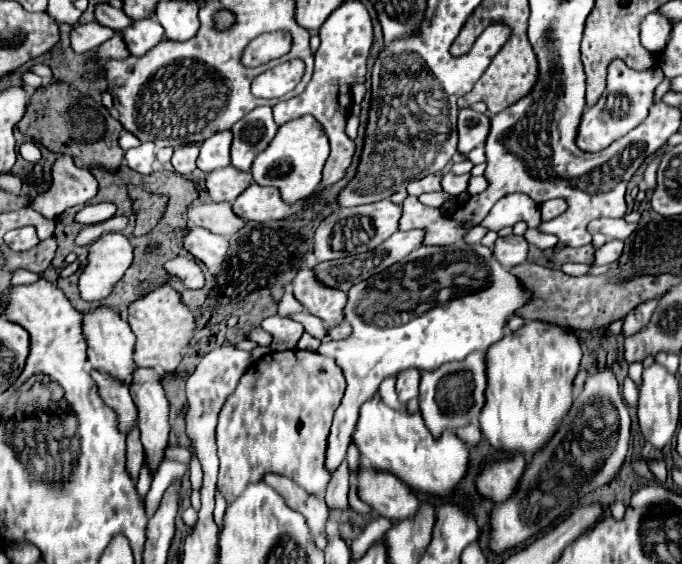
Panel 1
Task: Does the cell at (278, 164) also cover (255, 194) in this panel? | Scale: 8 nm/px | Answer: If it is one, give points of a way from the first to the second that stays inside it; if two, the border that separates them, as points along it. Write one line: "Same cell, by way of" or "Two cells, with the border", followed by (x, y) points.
Two cells, with the border (253, 180), (263, 186), (276, 187), (280, 192), (282, 201), (286, 205), (295, 206), (295, 204), (303, 202), (303, 200), (308, 200)

